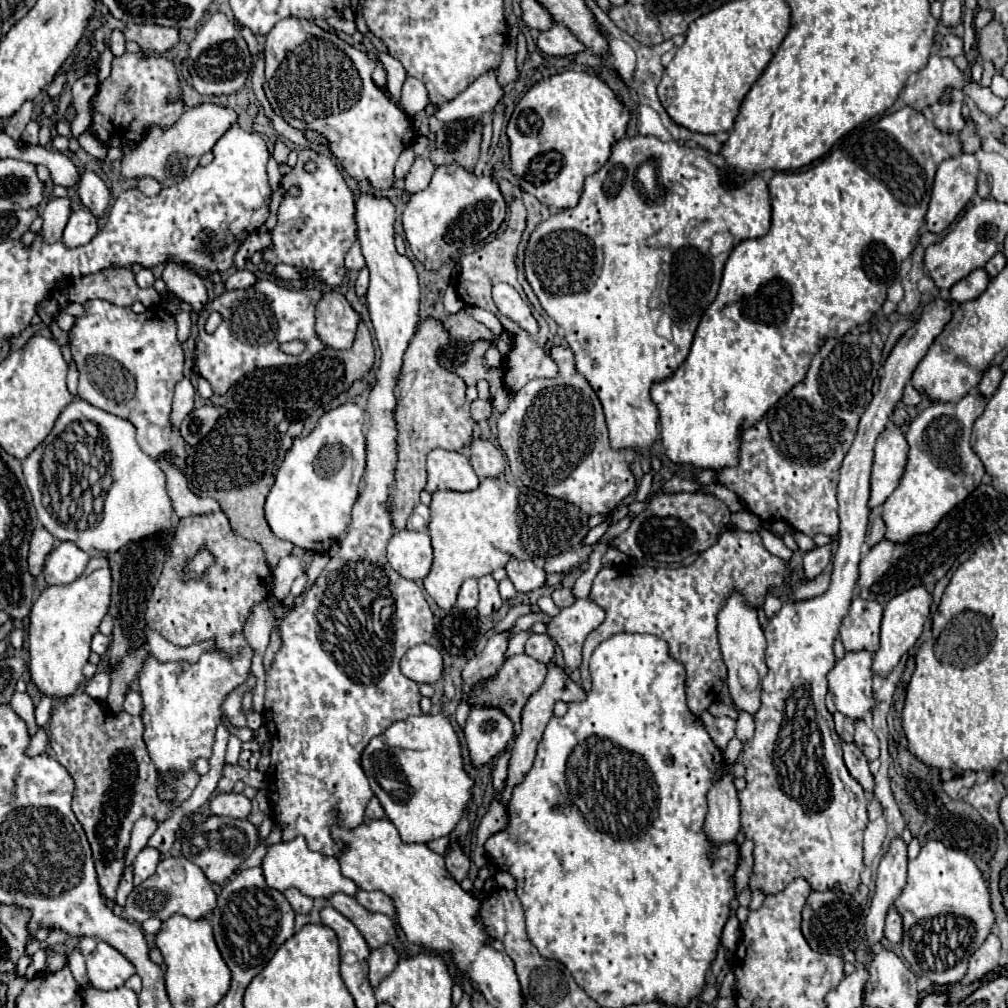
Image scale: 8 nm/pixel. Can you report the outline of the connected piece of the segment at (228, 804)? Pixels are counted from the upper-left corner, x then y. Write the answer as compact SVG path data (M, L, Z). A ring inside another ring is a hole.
M218 794L210 800L210 812L216 816L246 818L250 814L250 800L244 794Z

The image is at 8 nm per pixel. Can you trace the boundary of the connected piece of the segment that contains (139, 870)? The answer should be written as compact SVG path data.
M144 848L134 862L134 886L140 886L146 878L150 878L158 862L160 862L160 852L154 848Z

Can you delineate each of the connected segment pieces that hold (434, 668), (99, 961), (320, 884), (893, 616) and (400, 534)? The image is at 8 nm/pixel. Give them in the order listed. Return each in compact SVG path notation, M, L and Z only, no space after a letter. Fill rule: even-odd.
M418 644L404 654L400 660L400 670L416 684L436 684L442 676L442 656L434 646Z
M98 942L94 952L86 956L86 968L90 984L100 990L116 990L118 986L124 986L124 982L136 972L132 962L106 942Z
M296 836L290 842L278 842L278 844L268 844L266 846L266 856L262 858L260 864L266 884L278 892L284 892L286 888L296 888L302 894L310 896L310 898L330 898L336 892L354 896L356 894L356 884L342 876L340 872L340 864L334 856L326 856L322 852L314 852L308 848L306 840L302 836Z
M922 586L910 588L886 604L882 618L882 632L880 632L880 648L874 652L874 660L872 660L872 670L880 678L886 678L892 672L892 668L898 664L902 654L916 644L928 616L930 616L930 590Z
M398 530L388 542L390 566L408 580L422 580L430 572L432 544L426 532Z

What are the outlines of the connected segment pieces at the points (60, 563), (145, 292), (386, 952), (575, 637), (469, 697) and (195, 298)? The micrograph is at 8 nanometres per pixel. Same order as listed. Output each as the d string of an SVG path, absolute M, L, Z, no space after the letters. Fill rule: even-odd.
M60 542L50 552L44 564L44 576L48 586L64 586L74 582L86 568L90 554L74 546L72 542Z
M106 268L96 274L86 274L70 284L70 300L84 304L90 298L102 298L108 302L114 302L116 306L132 306L136 300L140 300L146 308L160 302L160 294L150 288L138 288L134 282L134 272L130 268ZM74 282L80 282L74 292Z
M384 946L384 948L374 950L370 954L370 958L368 958L368 966L370 966L368 980L370 980L370 986L376 988L394 970L398 960L400 960L400 956L396 954L396 950L392 946Z
M588 598L584 600L576 600L574 604L570 604L568 608L562 608L558 616L554 616L548 624L546 624L546 634L550 638L554 638L554 642L560 646L562 654L564 654L564 672L570 676L582 662L582 642L586 638L586 634L590 634L590 630L596 630L602 622L604 622L604 610L600 606L594 606L594 602L590 602Z
M526 654L510 656L510 658L506 658L504 666L494 676L490 676L470 688L470 692L466 694L466 702L468 702L468 706L478 706L478 708L488 706L488 708L502 710L514 722L514 738L516 738L520 734L522 708L524 708L526 700L542 686L544 676L546 676L546 666L542 666L542 662L536 662L534 658L530 658Z
M168 262L162 272L162 280L166 282L166 288L170 292L174 292L180 300L184 300L192 306L192 322L196 322L196 312L208 300L202 278L188 264Z

